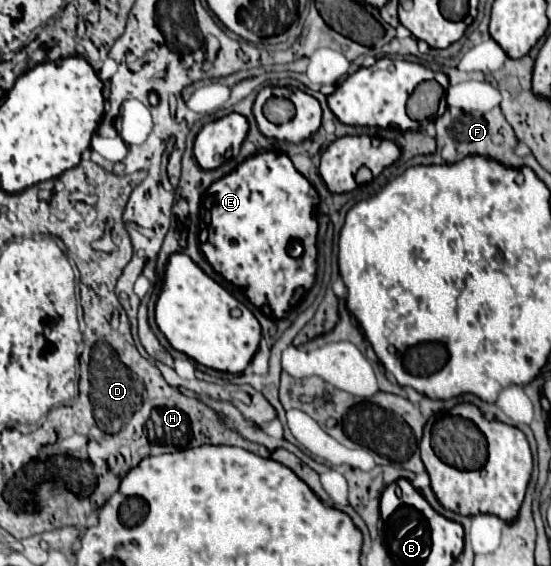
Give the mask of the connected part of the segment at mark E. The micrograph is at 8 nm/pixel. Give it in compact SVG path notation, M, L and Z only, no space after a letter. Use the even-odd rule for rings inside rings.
M261 152L261 154L255 154L251 158L247 158L237 170L233 170L231 174L223 176L221 180L213 182L209 188L207 188L207 194L201 202L201 214L199 214L199 246L201 246L201 252L205 254L207 262L213 266L213 270L217 274L221 274L225 280L229 280L231 284L239 286L243 290L243 294L249 298L249 302L257 308L263 308L263 306L269 306L273 316L277 320L285 318L295 306L301 304L301 300L307 296L313 280L315 280L317 270L317 220L313 216L313 208L317 206L319 202L319 196L317 196L317 190L309 184L309 180L305 176L301 176L293 162L281 154L281 152Z

